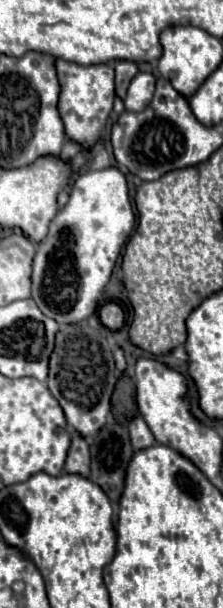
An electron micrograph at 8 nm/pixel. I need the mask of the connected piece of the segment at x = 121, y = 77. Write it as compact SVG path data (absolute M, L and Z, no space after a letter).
M117 61L115 63L115 93L117 93L117 97L125 99L127 87L135 75L137 75L135 63L131 63L131 61Z

